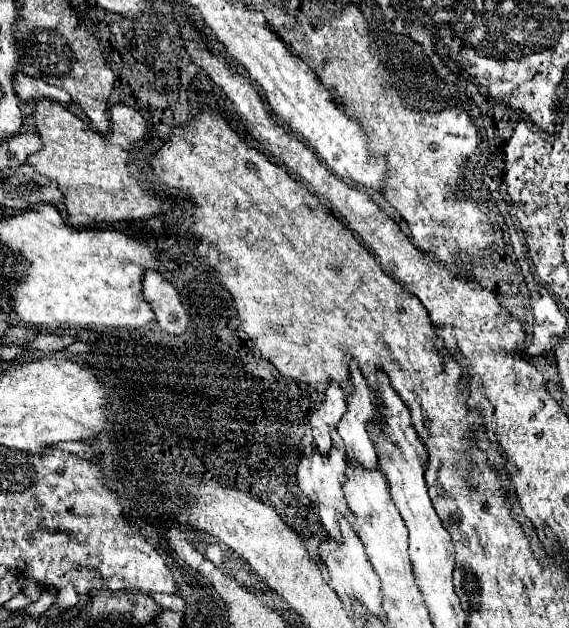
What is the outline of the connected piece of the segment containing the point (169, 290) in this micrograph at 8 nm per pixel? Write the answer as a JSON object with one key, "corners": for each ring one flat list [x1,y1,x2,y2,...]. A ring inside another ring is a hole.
{"corners":[[147,271,145,279,143,279,143,295,145,295,145,301,153,309,157,323,167,333,173,333,173,335,185,333,189,315,183,309,181,295,169,281,161,279,159,273]]}

